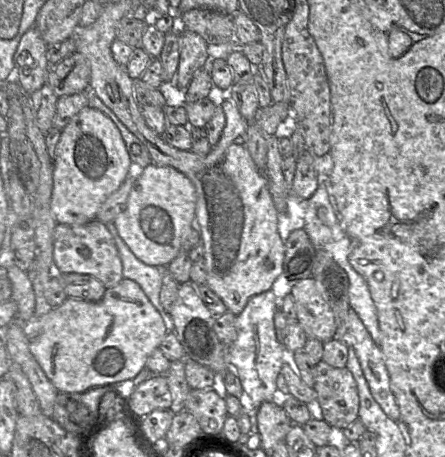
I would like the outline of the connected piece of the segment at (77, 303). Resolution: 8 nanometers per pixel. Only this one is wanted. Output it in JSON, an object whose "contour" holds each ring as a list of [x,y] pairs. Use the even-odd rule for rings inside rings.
{"contour":[[[123,278],[117,285],[106,288],[97,302],[66,298],[46,315],[32,316],[23,323],[29,348],[41,369],[60,393],[83,393],[87,390],[132,380],[145,366],[150,354],[158,348],[168,333],[165,322],[142,288],[134,280]]]}

